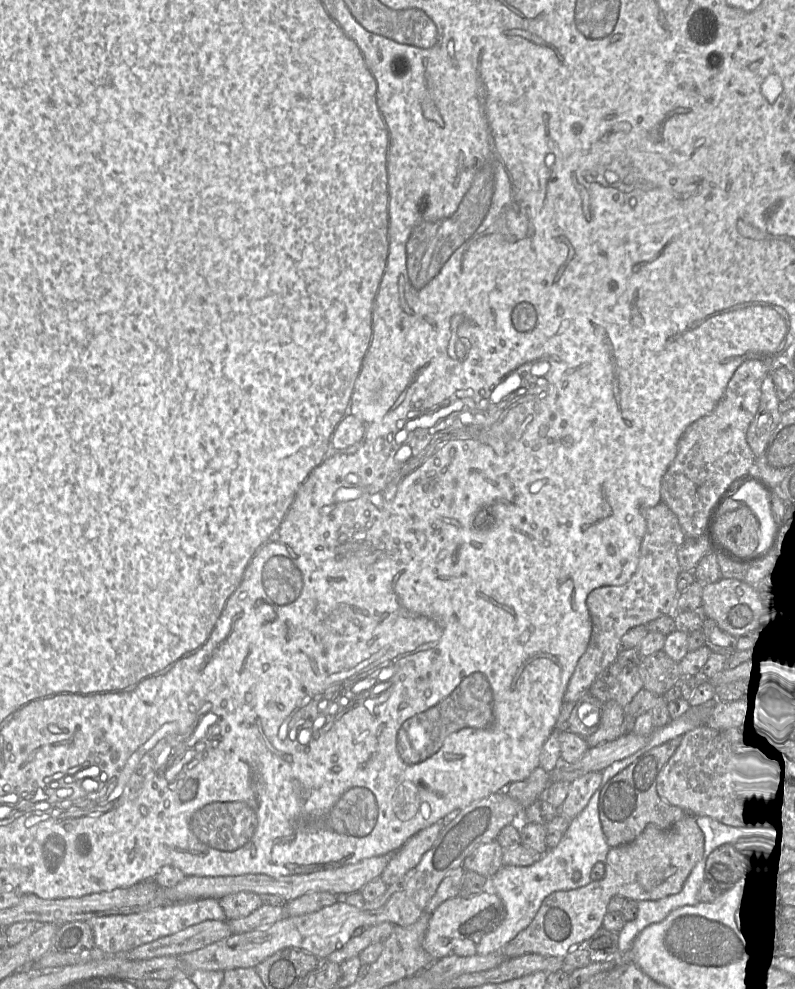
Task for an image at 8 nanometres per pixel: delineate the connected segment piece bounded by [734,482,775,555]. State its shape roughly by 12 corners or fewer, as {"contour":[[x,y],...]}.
{"contour":[[745,484],[735,495],[747,505],[759,522],[761,555],[769,550],[775,521],[766,492]]}

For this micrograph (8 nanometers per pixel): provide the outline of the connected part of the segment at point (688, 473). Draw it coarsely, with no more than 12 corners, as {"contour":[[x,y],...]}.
{"contour":[[743,362],[682,435],[661,502],[686,538],[754,475],[747,431],[771,366]]}

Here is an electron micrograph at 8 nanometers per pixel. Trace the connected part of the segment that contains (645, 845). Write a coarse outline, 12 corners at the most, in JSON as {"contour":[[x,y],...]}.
{"contour":[[686,815],[612,847],[597,881],[555,891],[501,950],[564,958],[614,896],[678,893],[703,855]]}

